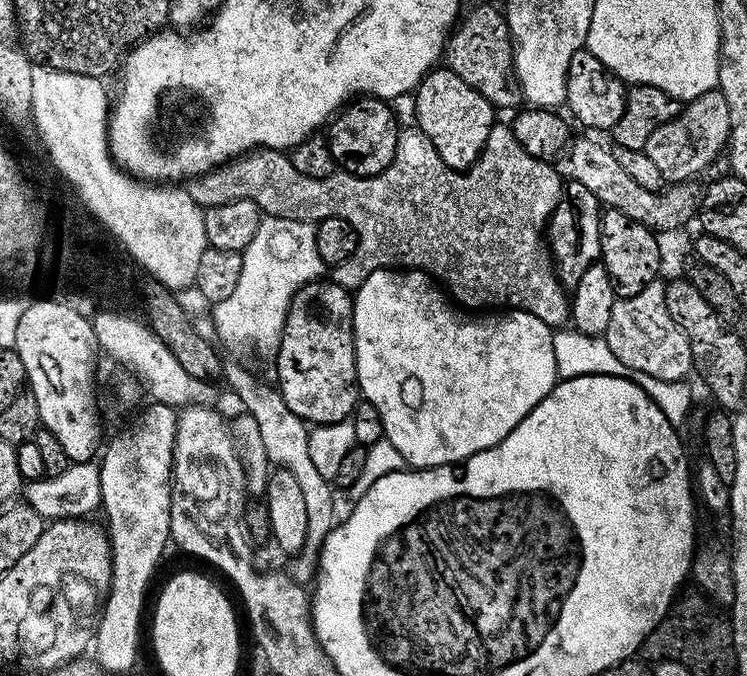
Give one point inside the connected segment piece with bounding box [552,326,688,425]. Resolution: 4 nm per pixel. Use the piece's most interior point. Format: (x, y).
(575, 354)

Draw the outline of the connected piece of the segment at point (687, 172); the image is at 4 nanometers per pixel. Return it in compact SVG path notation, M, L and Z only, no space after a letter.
M719 90L702 94L687 101L681 107L680 115L670 122L658 126L650 138L646 138L644 152L658 166L661 177L668 182L688 182L696 176L716 155L721 155L728 142L730 130L730 106Z

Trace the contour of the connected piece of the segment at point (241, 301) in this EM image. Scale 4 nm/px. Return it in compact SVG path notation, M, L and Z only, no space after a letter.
M264 216L258 226L258 232L254 234L254 242L250 242L250 246L244 248L242 255L242 275L238 277L238 286L234 289L234 294L230 294L230 298L218 302L211 309L212 324L216 327L215 339L228 348L253 348L258 355L272 358L280 349L286 314L290 310L294 294L298 294L303 284L321 279L325 275L326 266L322 258L318 258L316 229L307 220Z

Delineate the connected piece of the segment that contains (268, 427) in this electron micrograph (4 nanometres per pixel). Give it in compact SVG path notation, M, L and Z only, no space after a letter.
M225 357L221 361L221 379L230 386L243 408L252 417L256 427L256 436L262 444L267 458L274 466L281 466L294 474L298 486L302 489L302 498L306 505L306 541L303 550L297 553L287 565L287 572L298 584L307 585L317 575L321 546L336 524L336 510L334 508L333 487L329 479L319 474L309 452L309 427L304 420L298 418L281 397L279 389L271 383L264 384L240 362L234 358Z

